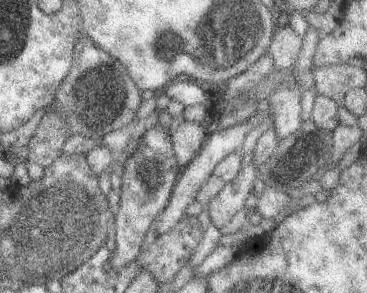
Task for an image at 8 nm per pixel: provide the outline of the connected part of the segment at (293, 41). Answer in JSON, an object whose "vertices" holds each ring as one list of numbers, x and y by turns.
{"vertices":[[276,27,271,35,266,55,272,60,273,69,286,71,299,64,298,52,302,37,295,34,291,27]]}

